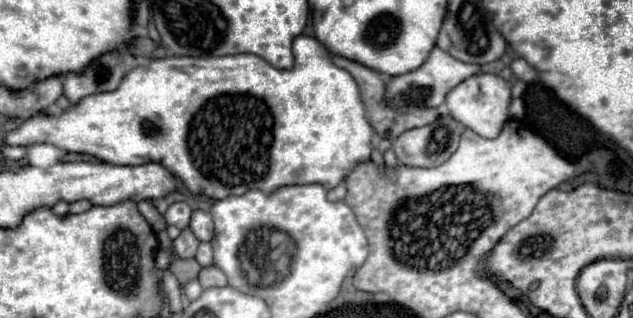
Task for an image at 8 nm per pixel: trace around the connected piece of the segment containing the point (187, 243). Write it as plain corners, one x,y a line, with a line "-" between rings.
188,227
182,229
180,237
174,239
172,251
174,251
176,255
180,255
180,257
194,257
196,249
198,249
198,239
192,235
192,231
190,231

